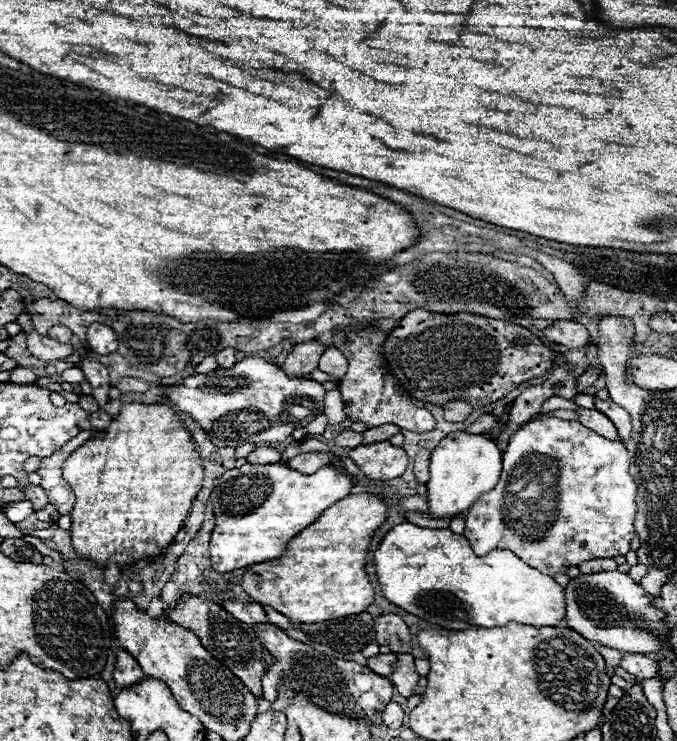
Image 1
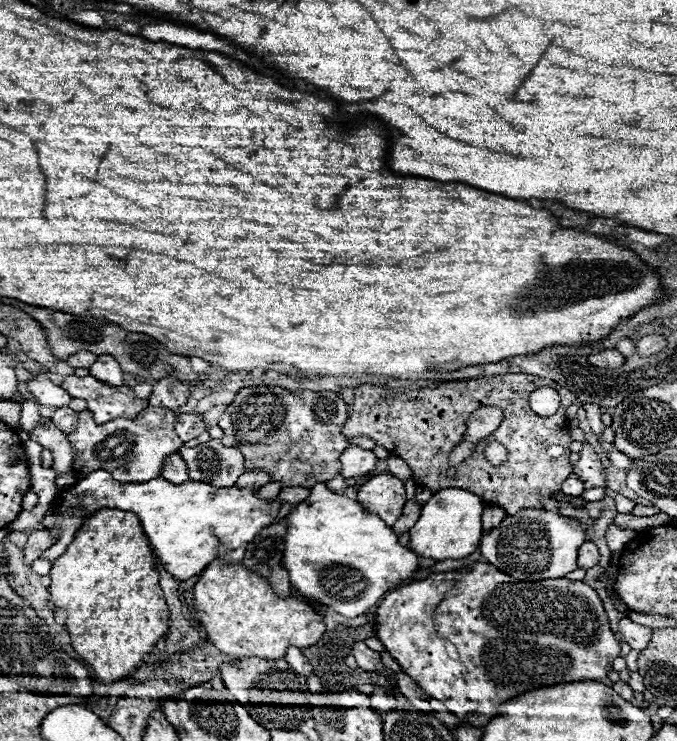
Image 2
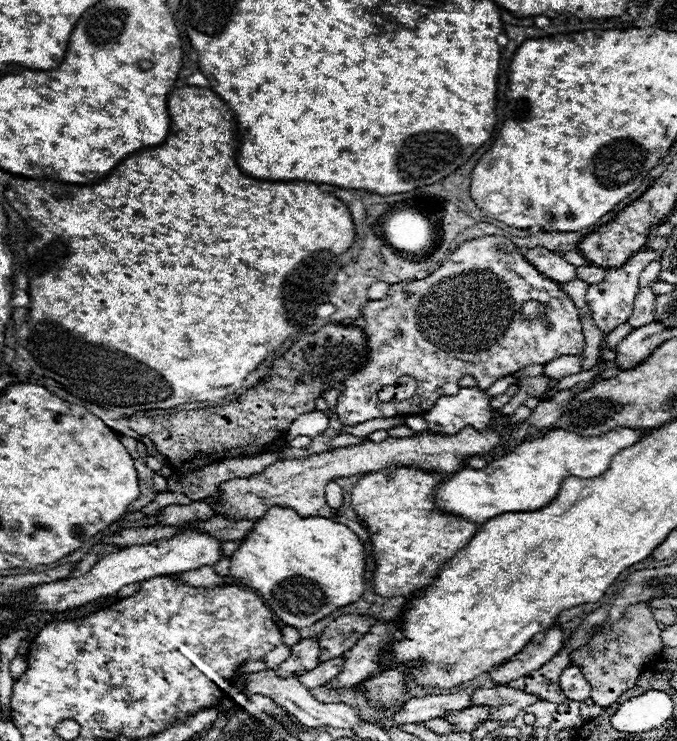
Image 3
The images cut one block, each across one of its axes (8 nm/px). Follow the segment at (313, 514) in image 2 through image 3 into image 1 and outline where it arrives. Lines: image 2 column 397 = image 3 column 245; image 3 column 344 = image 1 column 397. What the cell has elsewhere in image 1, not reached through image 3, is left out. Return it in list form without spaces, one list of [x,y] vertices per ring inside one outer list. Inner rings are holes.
[[[410,522],[394,526],[374,552],[374,564],[378,582],[384,596],[404,608],[406,612],[428,620],[446,630],[466,630],[470,626],[504,626],[508,622],[518,622],[534,628],[542,626],[560,626],[566,616],[566,598],[564,588],[550,576],[530,568],[516,554],[508,550],[492,550],[486,556],[476,556],[462,534],[454,534],[448,528],[420,528]]]

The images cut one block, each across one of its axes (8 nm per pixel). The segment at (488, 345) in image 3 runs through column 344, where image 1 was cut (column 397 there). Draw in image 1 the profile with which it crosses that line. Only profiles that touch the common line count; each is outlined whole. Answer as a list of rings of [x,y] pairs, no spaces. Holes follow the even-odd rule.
[[[374,320],[368,328],[358,332],[336,332],[332,338],[332,344],[348,358],[348,372],[338,384],[346,406],[346,414],[354,422],[364,422],[368,428],[376,428],[382,424],[396,424],[400,428],[418,434],[430,432],[436,426],[436,420],[430,414],[430,410],[408,400],[402,394],[398,380],[388,370],[384,356],[384,342],[388,334],[380,330],[380,322],[382,320]]]

